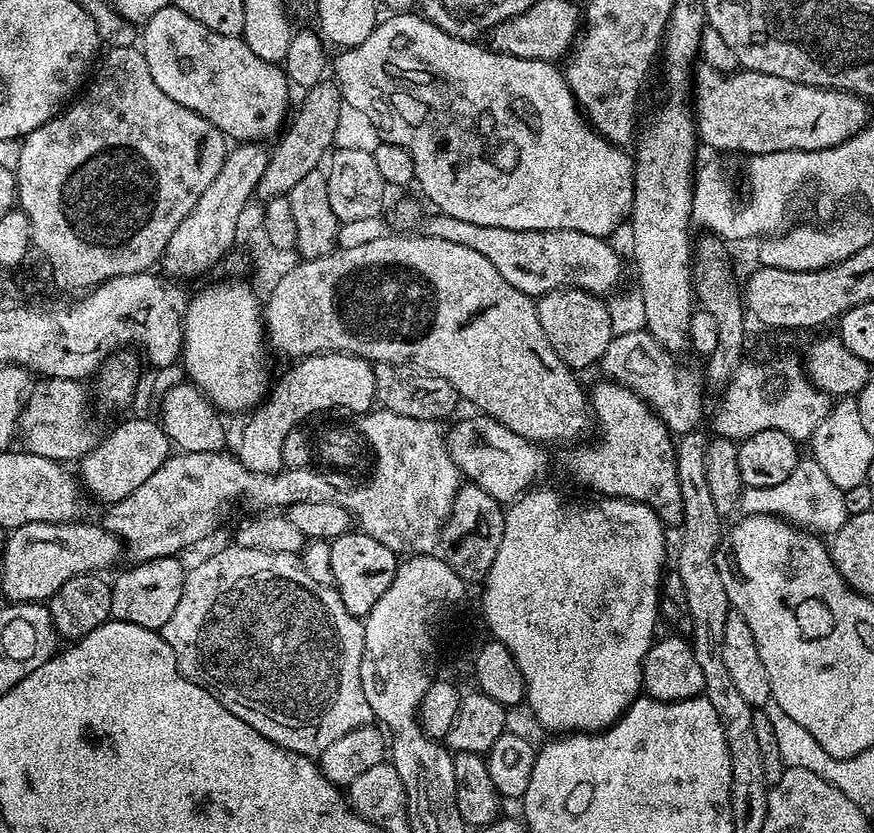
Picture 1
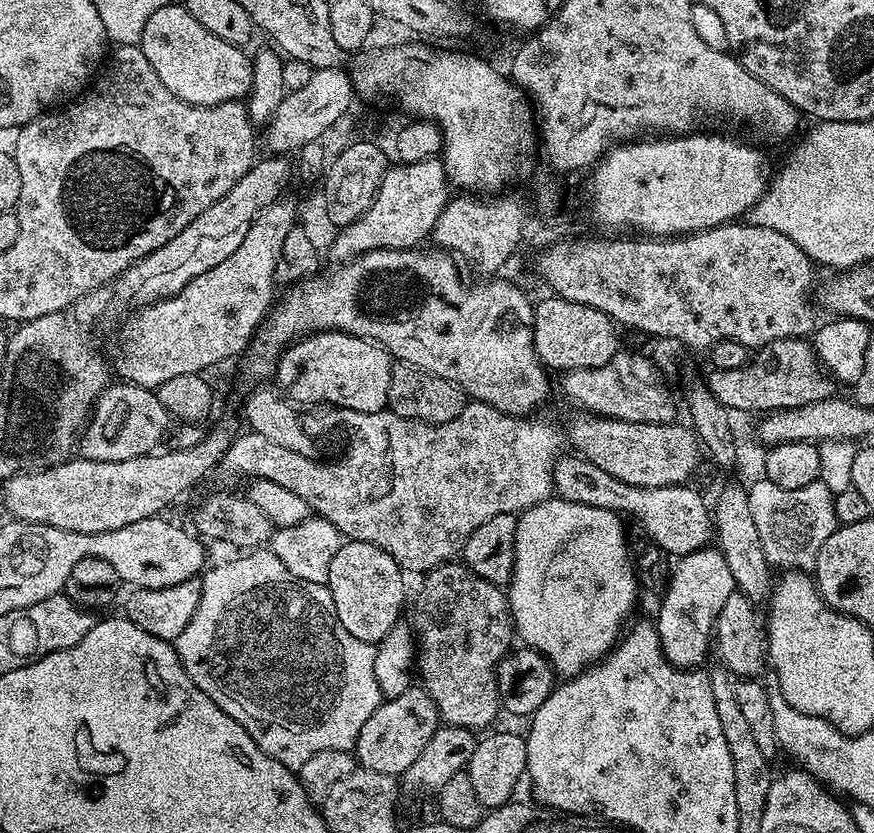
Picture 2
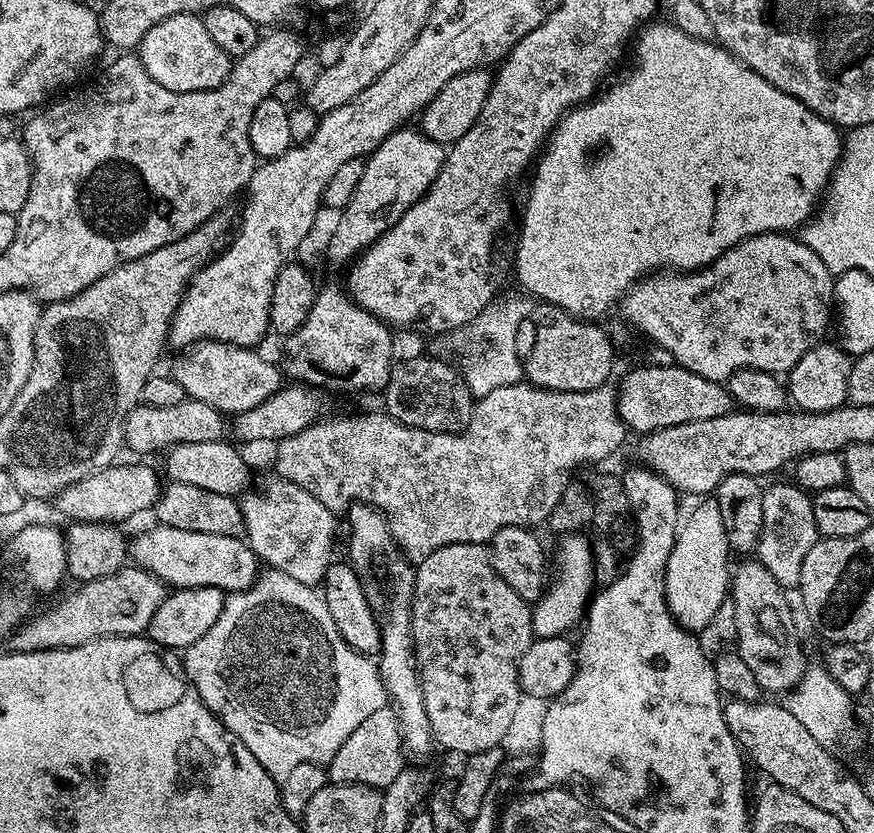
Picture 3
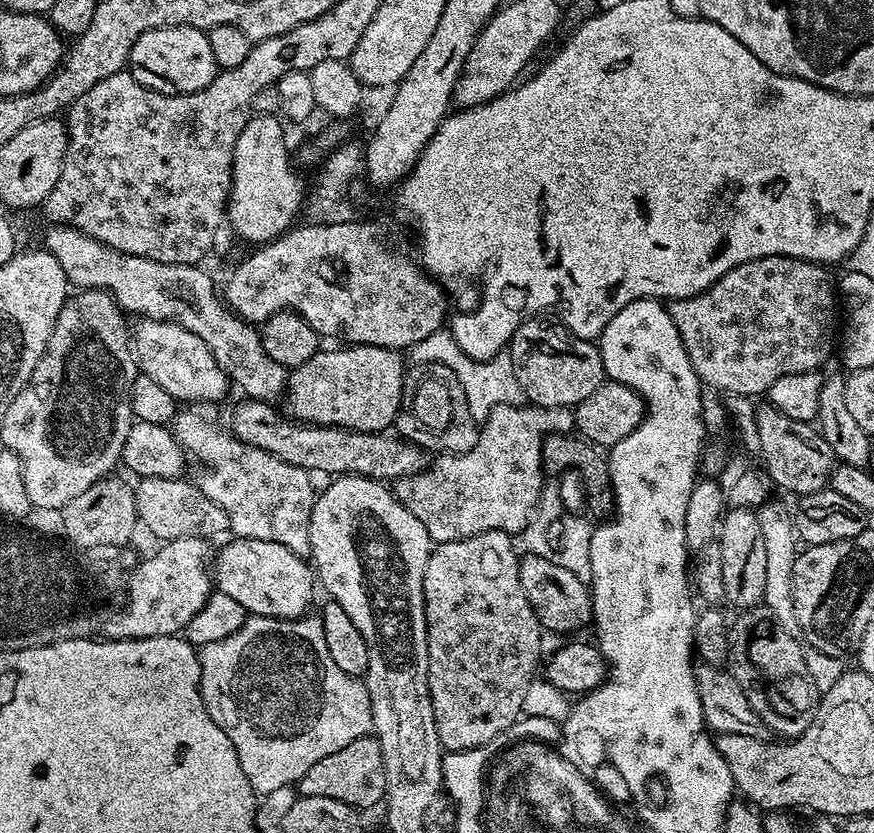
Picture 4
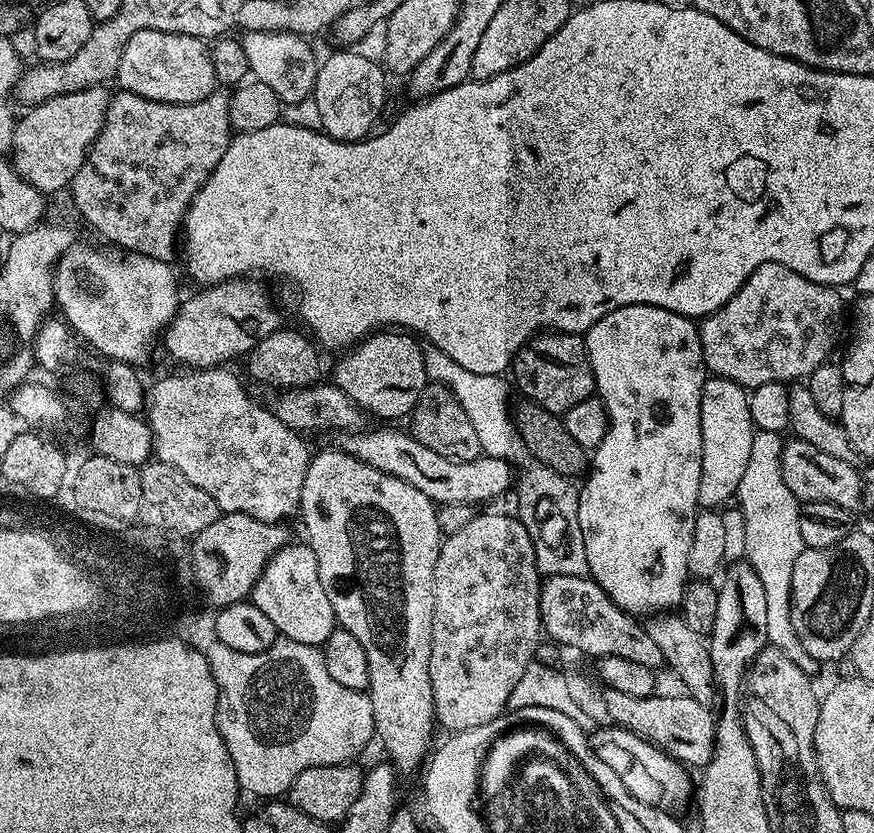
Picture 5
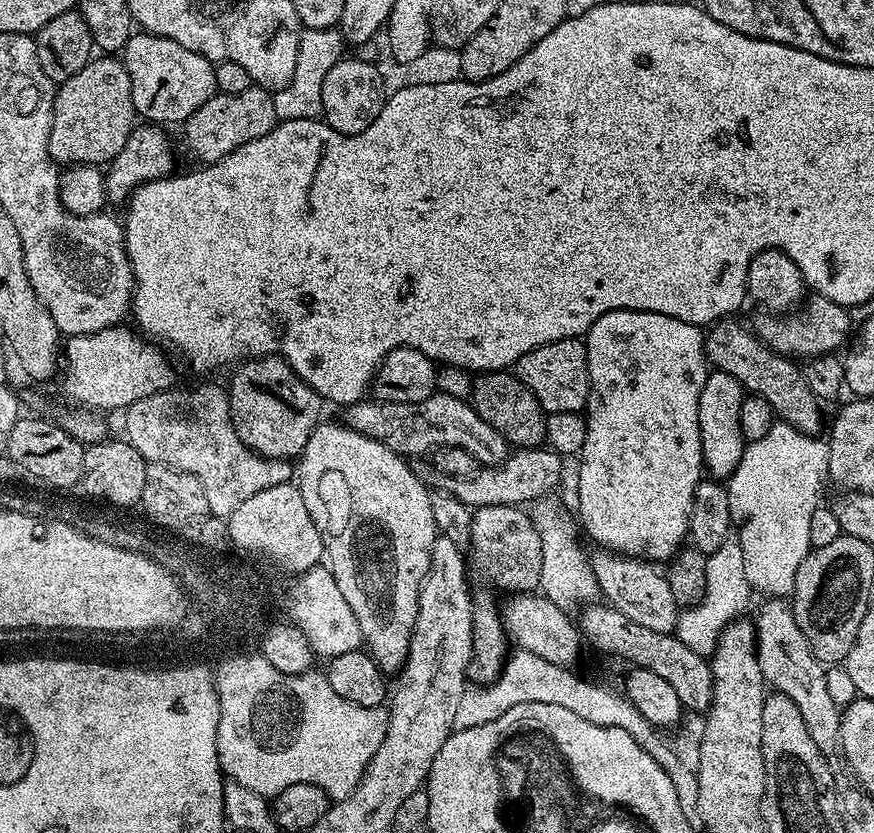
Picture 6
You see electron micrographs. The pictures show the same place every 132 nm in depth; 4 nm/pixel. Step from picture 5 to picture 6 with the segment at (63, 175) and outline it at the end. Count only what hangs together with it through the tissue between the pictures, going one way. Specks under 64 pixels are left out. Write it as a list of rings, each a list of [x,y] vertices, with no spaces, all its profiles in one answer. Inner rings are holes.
[[[100,54],[89,60],[74,78],[56,89],[48,149],[60,166],[73,164],[107,165],[126,146],[138,117],[130,90],[130,74],[123,59]]]

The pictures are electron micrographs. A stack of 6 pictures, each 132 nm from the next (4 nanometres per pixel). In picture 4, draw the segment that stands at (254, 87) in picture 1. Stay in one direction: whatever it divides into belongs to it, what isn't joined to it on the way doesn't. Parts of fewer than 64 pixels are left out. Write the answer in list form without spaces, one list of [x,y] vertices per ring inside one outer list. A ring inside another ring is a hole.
[[[189,24],[155,28],[139,36],[130,50],[126,68],[142,86],[171,96],[190,94],[210,86],[218,71],[207,31],[191,28]]]

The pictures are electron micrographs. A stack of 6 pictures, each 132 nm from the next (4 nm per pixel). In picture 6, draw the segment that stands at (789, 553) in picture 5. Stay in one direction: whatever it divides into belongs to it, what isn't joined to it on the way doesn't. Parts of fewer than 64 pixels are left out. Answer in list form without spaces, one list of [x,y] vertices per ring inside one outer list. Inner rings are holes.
[[[783,422],[773,423],[770,434],[764,435],[757,440],[747,441],[744,445],[744,453],[742,454],[742,462],[738,462],[738,466],[734,470],[732,476],[727,477],[726,487],[729,496],[729,512],[732,515],[731,523],[738,529],[738,539],[742,546],[742,562],[746,562],[746,578],[748,579],[749,589],[765,592],[763,595],[768,598],[788,598],[791,597],[794,590],[794,578],[798,574],[798,566],[802,566],[802,562],[808,557],[810,551],[810,518],[814,514],[814,510],[821,503],[820,496],[816,492],[820,492],[824,488],[824,480],[829,479],[828,474],[828,441],[824,438],[815,436],[807,436],[802,434],[794,426]]]

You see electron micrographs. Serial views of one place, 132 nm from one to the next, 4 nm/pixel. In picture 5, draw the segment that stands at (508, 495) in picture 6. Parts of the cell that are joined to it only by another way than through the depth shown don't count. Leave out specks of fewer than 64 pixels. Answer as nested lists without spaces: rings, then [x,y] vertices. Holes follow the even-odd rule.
[[[380,426],[357,430],[353,433],[341,432],[335,437],[335,447],[339,451],[350,454],[356,460],[361,460],[366,466],[374,466],[374,470],[382,470],[382,474],[390,474],[394,478],[402,478],[402,482],[410,482],[426,498],[430,498],[437,506],[445,504],[467,504],[477,506],[487,500],[496,500],[504,491],[514,484],[514,469],[502,458],[481,455],[470,462],[454,462],[450,458],[442,458],[442,454],[434,454],[422,446],[407,431],[399,432],[396,426]]]

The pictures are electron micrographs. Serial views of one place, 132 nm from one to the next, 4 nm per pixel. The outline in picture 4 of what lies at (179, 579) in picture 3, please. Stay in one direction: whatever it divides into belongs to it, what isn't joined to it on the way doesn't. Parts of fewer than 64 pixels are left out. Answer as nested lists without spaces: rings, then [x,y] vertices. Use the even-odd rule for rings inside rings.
[[[239,538],[229,541],[214,556],[214,584],[219,591],[230,594],[234,602],[244,607],[245,613],[254,616],[295,620],[309,611],[314,572],[305,557],[286,550],[286,546],[278,546],[278,542]]]

